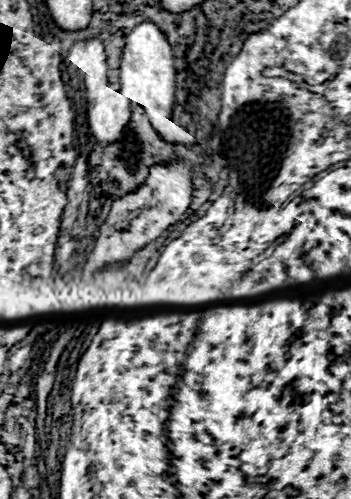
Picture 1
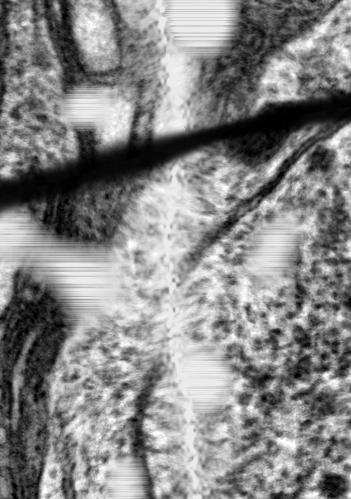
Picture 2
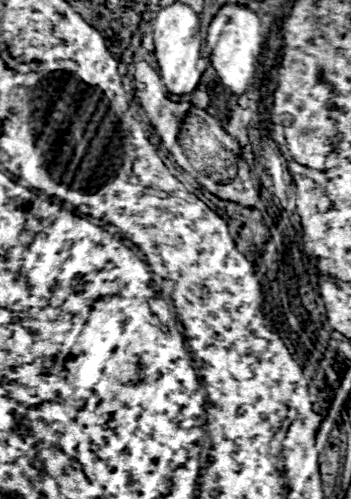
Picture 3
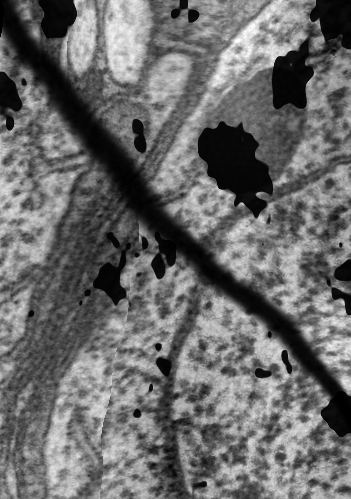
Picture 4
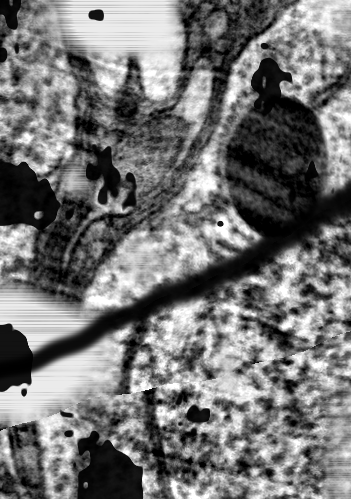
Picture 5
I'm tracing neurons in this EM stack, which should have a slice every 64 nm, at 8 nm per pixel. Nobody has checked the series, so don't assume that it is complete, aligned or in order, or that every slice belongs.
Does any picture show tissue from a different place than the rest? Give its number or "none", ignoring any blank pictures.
none

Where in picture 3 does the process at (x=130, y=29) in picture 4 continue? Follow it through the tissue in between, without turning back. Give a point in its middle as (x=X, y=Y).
(x=176, y=31)

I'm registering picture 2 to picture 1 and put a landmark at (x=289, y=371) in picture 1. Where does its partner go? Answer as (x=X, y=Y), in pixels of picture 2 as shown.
(x=260, y=367)

